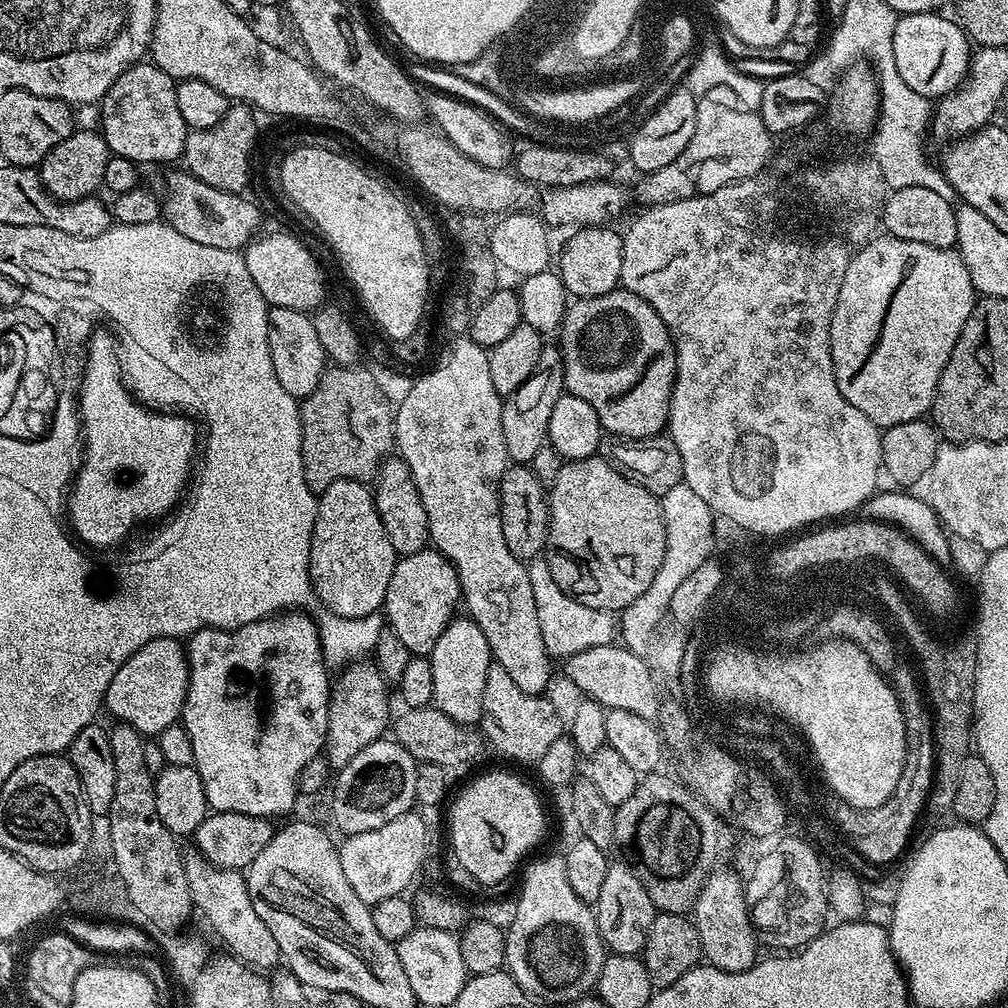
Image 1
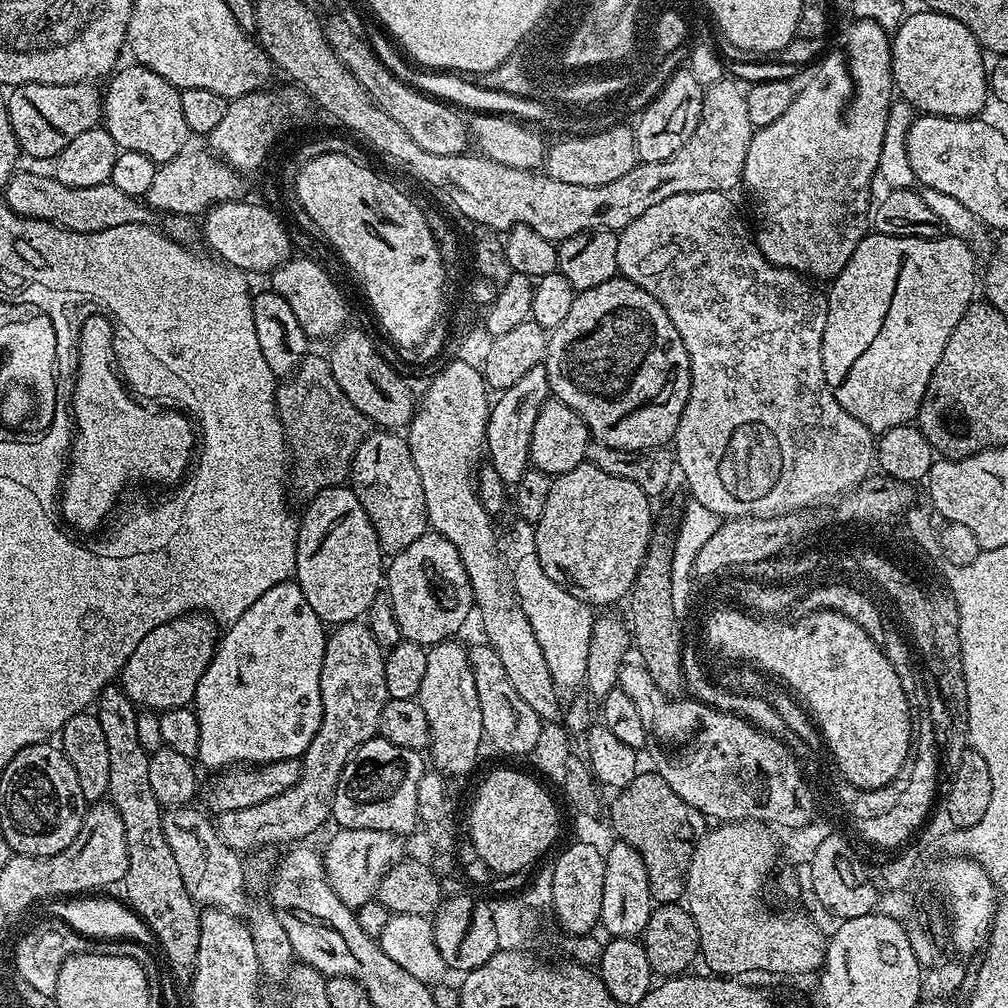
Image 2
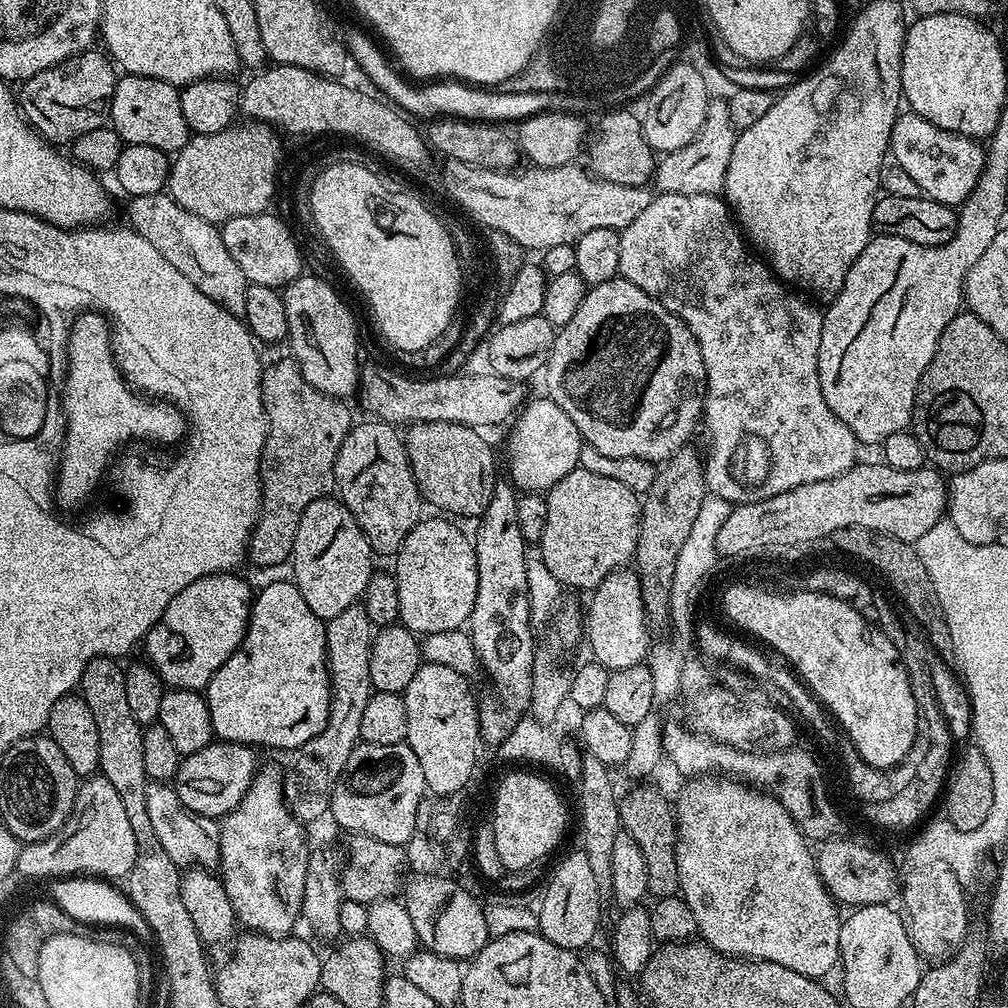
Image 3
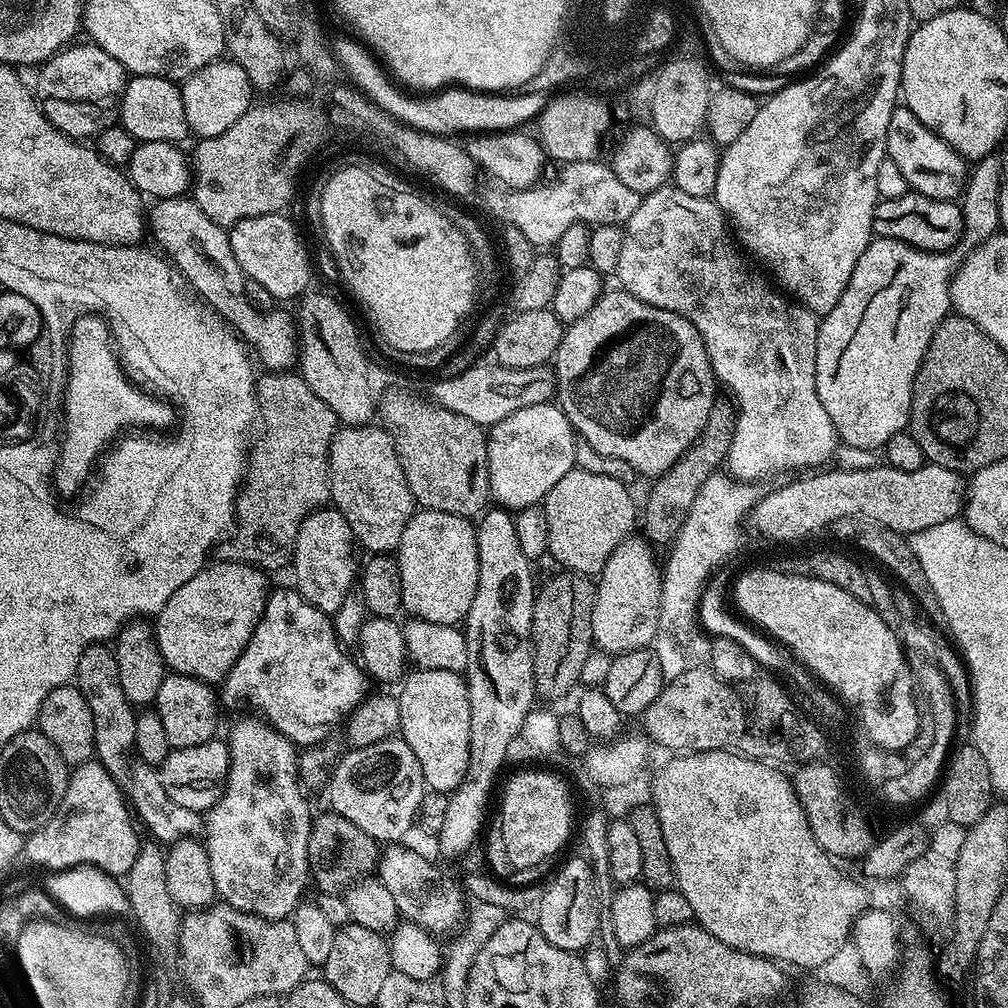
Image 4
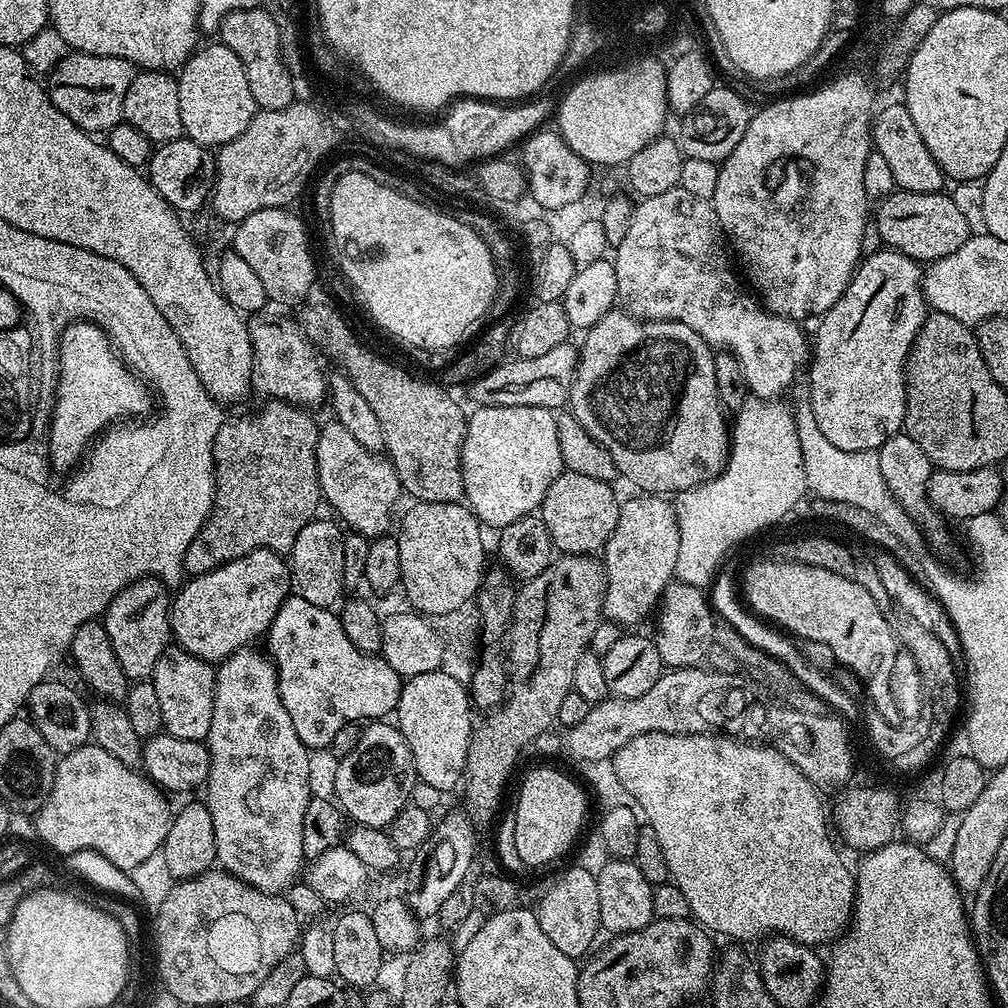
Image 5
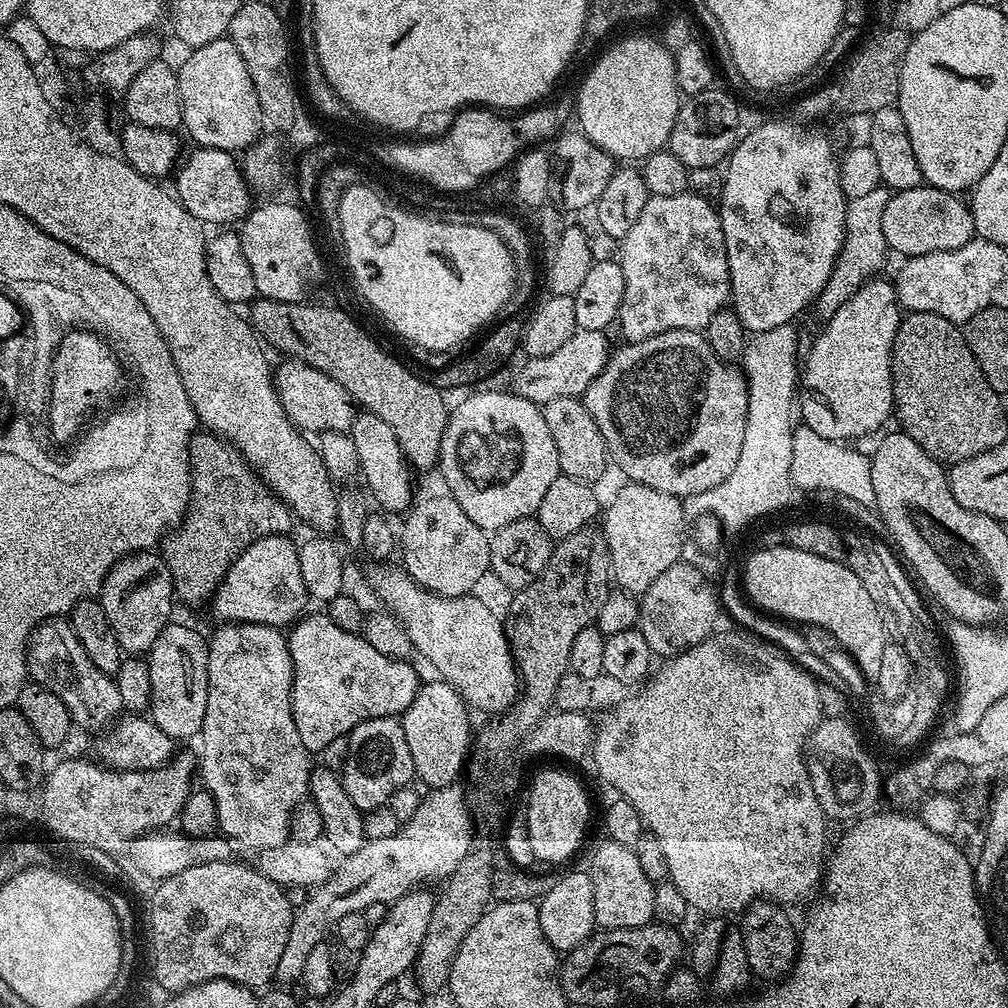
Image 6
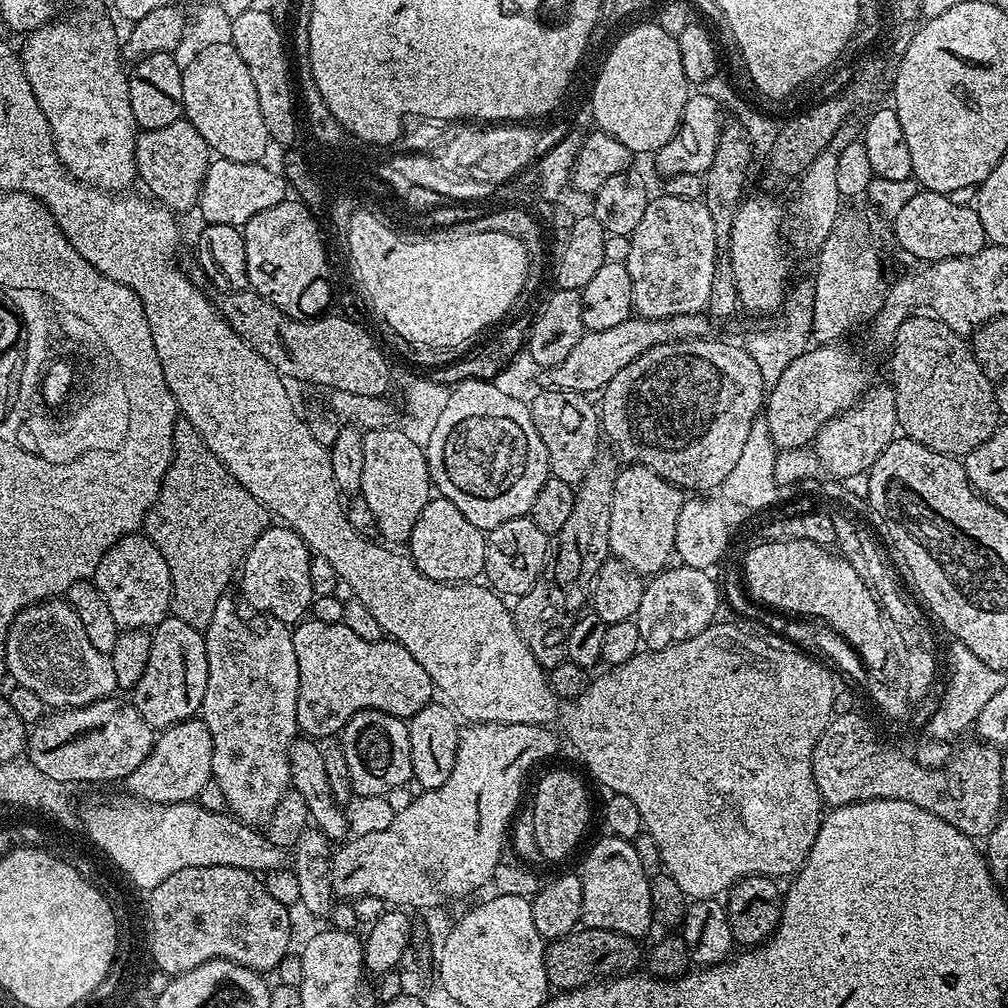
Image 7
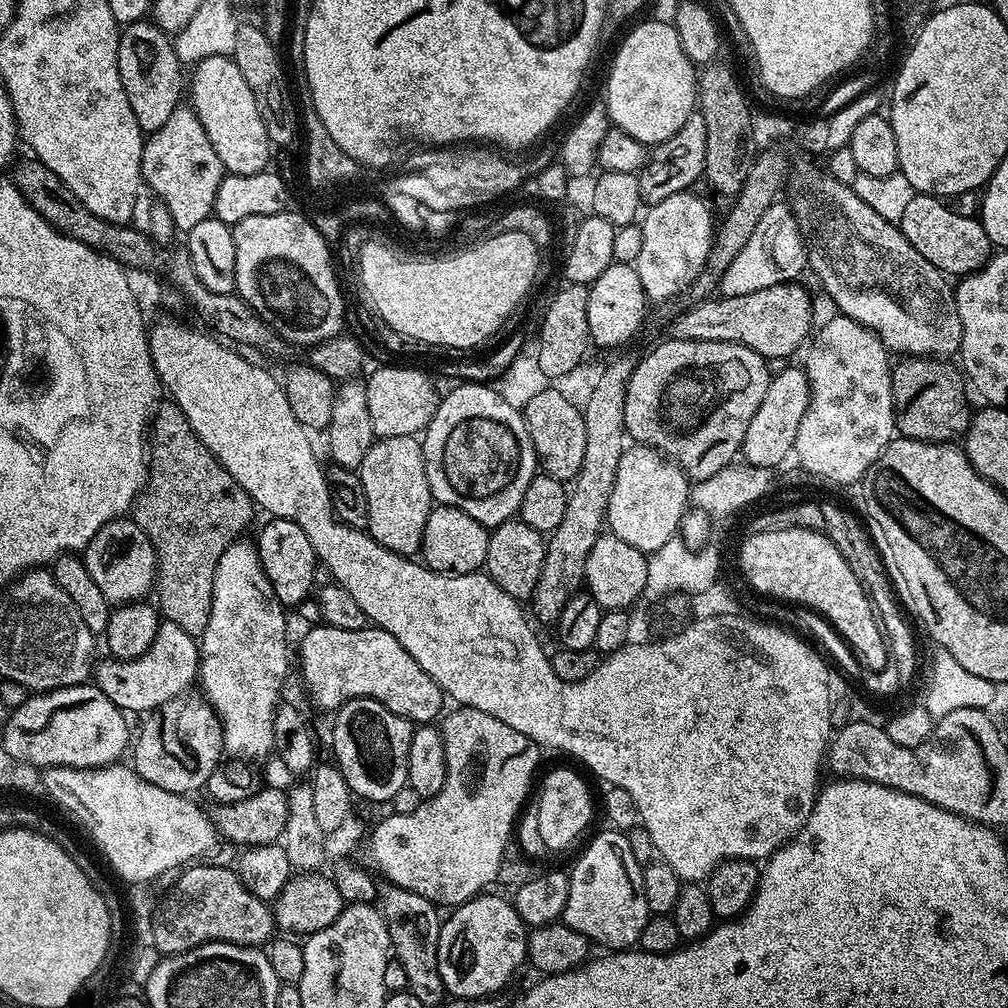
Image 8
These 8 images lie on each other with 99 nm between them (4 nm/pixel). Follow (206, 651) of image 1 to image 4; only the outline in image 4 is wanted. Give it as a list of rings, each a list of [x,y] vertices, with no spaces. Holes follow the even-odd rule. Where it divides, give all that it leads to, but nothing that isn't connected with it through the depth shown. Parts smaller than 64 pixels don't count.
[[[273,587],[268,594],[262,618],[238,662],[222,681],[222,696],[228,700],[240,700],[245,696],[264,710],[263,715],[273,727],[297,746],[316,746],[332,731],[339,729],[348,715],[369,695],[369,677],[355,659],[344,653],[345,645],[336,637],[332,616],[318,610],[295,587]]]

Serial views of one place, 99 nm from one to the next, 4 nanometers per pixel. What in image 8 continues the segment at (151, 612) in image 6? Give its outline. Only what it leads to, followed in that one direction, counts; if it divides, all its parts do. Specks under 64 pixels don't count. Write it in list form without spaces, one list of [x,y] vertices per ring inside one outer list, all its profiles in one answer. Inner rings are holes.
[[[121,518],[106,522],[94,538],[84,547],[82,559],[90,578],[94,578],[98,590],[113,606],[135,604],[153,591],[156,583],[156,551],[150,538],[131,518]]]

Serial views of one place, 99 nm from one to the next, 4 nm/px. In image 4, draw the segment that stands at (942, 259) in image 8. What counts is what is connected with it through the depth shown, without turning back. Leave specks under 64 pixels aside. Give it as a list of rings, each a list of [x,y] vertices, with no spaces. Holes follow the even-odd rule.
[[[910,190],[902,198],[890,198],[877,203],[872,230],[876,236],[901,240],[923,252],[949,252],[961,243],[964,213],[959,203],[926,198]]]

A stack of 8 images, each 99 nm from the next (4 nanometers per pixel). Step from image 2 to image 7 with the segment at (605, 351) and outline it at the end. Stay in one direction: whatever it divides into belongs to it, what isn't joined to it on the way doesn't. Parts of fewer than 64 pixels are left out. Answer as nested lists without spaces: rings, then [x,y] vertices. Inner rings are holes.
[[[712,339],[677,340],[674,344],[654,346],[650,350],[646,350],[646,354],[634,358],[634,362],[630,362],[630,366],[618,370],[618,374],[614,374],[614,378],[610,378],[610,382],[598,396],[598,415],[603,435],[616,447],[617,454],[624,459],[624,462],[646,466],[674,487],[687,490],[692,494],[708,494],[712,492],[711,488],[719,489],[723,485],[726,474],[730,474],[730,470],[734,470],[738,457],[742,454],[742,446],[750,434],[750,426],[761,415],[766,404],[766,385],[762,378],[762,370],[758,370],[754,358],[750,358],[747,347],[740,345],[739,348],[736,344],[723,344],[720,340]]]

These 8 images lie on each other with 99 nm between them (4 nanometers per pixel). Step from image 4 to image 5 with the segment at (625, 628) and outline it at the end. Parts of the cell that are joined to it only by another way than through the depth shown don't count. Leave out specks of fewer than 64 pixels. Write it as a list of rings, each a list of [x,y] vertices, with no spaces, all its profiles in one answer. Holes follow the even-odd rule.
[[[632,494],[620,505],[618,514],[618,526],[614,534],[610,534],[608,543],[602,549],[602,563],[604,565],[604,577],[606,578],[606,594],[604,595],[603,615],[613,624],[627,626],[636,624],[639,620],[650,617],[657,611],[664,595],[664,589],[674,580],[676,575],[676,563],[678,562],[678,518],[675,507],[668,504],[660,494]]]

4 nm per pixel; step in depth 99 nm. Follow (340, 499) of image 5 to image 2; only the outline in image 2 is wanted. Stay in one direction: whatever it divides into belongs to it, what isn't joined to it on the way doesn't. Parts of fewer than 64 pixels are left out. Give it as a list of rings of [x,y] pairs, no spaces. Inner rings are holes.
[[[374,430],[367,434],[352,460],[350,487],[371,518],[385,555],[400,553],[427,532],[428,511],[422,480],[403,435],[390,430]]]

